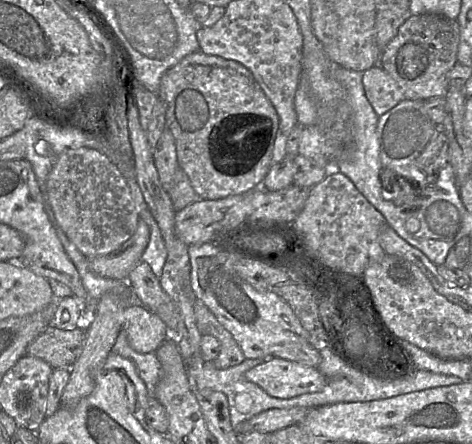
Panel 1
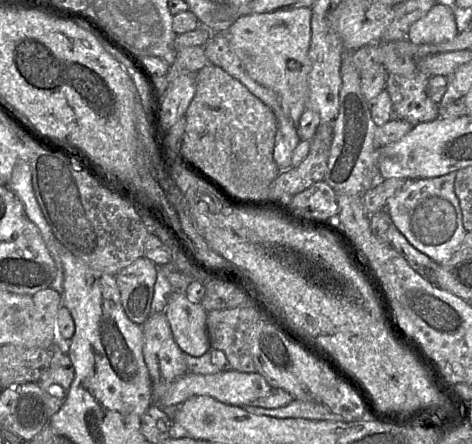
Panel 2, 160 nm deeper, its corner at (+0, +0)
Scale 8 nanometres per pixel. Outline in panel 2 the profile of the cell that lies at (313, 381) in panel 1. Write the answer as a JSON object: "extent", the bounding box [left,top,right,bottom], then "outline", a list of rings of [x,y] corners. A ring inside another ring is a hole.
{"extent":[154,370,294,409],"outline":[[[224,370],[214,375],[198,375],[187,372],[170,385],[155,384],[154,386],[154,403],[164,409],[174,409],[194,396],[209,396],[224,404],[241,408],[257,406],[273,409],[286,406],[294,400],[285,390],[272,387],[261,374],[235,370]]]}

